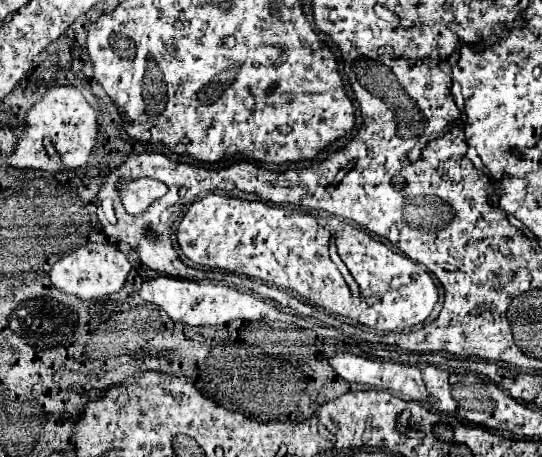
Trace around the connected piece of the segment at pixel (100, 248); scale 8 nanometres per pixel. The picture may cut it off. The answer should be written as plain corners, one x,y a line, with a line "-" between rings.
90,242
86,246
80,246
78,250
72,250
62,260
58,260
48,272
48,276
50,276
50,282
64,294
76,296
78,300
98,300
114,292
120,292
130,268
132,266
128,258
116,246

